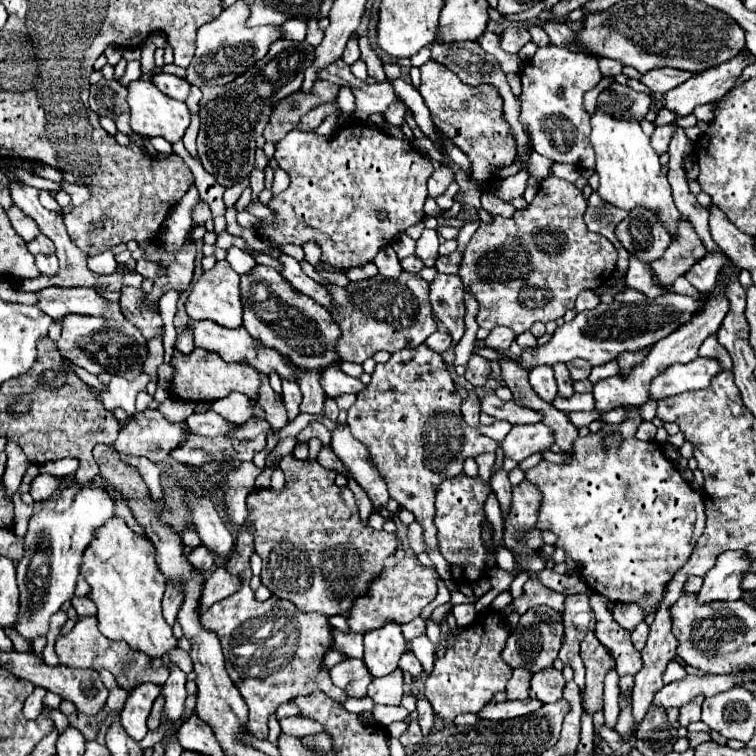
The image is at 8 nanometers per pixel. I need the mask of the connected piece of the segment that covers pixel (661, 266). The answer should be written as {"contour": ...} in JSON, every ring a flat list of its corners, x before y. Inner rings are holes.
{"contour":[[683,219,683,223,679,223,679,239,671,241,663,257,651,263,651,269,657,283,671,287,673,281,687,273,699,259,703,259,703,255,707,255,707,251,703,251,703,243,699,243,699,237,691,231,691,223]]}

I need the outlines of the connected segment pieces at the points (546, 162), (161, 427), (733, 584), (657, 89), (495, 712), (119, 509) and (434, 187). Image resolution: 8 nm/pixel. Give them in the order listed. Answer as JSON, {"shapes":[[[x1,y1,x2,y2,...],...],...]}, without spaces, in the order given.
{"shapes":[[[533,151,533,153,529,155,529,159,525,161,525,169,527,169,529,177,535,177,537,181,541,181,541,179,547,177,551,163,553,163,551,159,547,159,547,157,543,157,543,155,539,155,539,153]],[[137,411,121,425,113,447,119,453,143,455,153,463,163,463,171,449,183,441,185,431,185,423,173,425,159,411]],[[725,551,719,555,715,567,707,571,703,587,699,591,699,601,735,601,741,599,741,581,749,573,751,559,745,551]],[[651,69,645,75,641,75,641,81,653,91,653,93,665,93,681,83,691,79,687,71,675,71,675,69]],[[525,699,525,701,503,701,503,703,487,703,481,711,481,719,491,719,491,721,505,721,521,715,529,715,531,711,537,711,543,703,535,699]],[[115,497,115,515,119,515,119,517,123,517,126,523,135,531,135,533,139,533,139,535,145,535,143,528,135,521,131,510,127,505,125,505,125,501,121,501,121,499,117,499]],[[441,165,439,169,435,169,435,173,427,181,427,185,429,185,429,197,443,195,451,183,455,183,455,173,449,167]]]}

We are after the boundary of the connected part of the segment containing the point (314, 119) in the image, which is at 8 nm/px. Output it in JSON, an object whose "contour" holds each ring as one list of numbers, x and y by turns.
{"contour":[[337,103,319,105,319,107,311,109,307,115,301,117,297,129,299,129,299,131,315,131,315,129,321,125,321,121,323,121,329,113,335,113,335,111,337,111]]}

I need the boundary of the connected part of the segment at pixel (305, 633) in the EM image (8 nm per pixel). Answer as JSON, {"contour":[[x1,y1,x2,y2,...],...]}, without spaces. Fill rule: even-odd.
{"contour":[[243,529,237,535,235,551,231,553,231,561,227,569,243,575,241,589,213,603,203,615,201,625,215,631,221,639,225,653,225,667,239,693,243,695,249,707,249,723,247,729,257,739,267,739,269,717,277,711,281,703,291,701,297,693,307,695,313,687,321,689,335,701,347,701,347,693,331,683,329,671,325,669,325,653,333,647,333,627,325,615,319,613,303,613,287,601,271,595,267,601,257,601,251,587,251,567,249,555,253,553,253,537]]}

